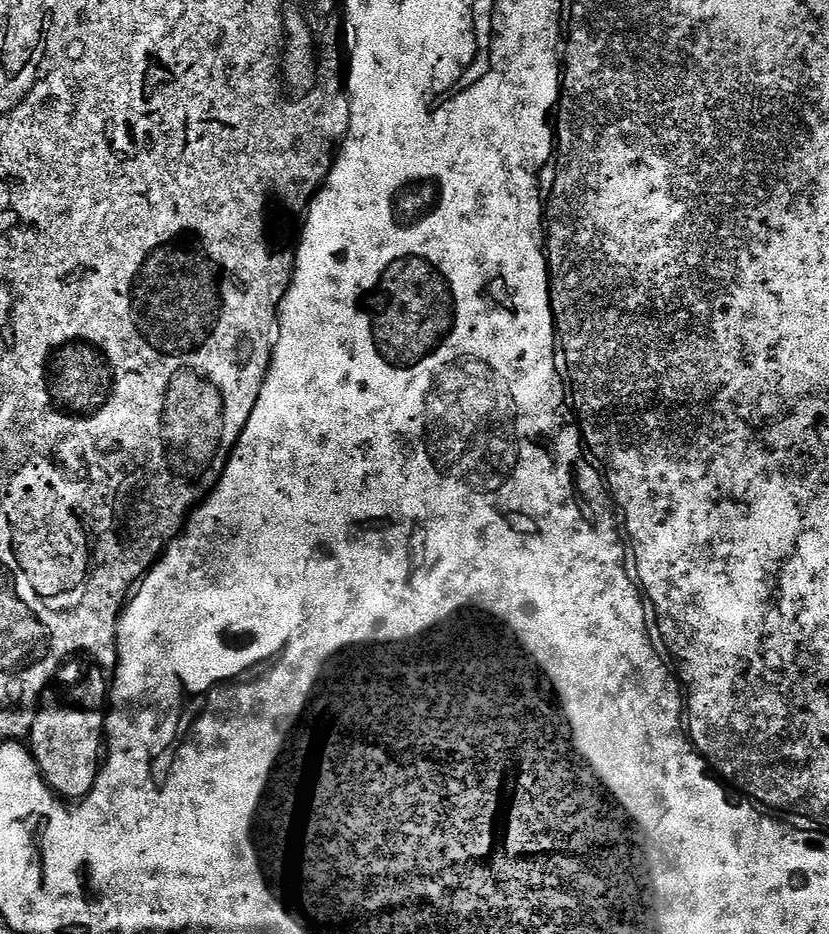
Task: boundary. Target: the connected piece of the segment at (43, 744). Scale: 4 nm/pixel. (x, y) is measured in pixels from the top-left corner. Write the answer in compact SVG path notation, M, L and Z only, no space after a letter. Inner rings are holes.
M92 666L65 696L50 700L36 709L30 751L44 775L44 781L57 796L68 802L83 800L90 794L96 775L100 773L102 749L106 744L104 721L110 704L109 677L105 669Z

